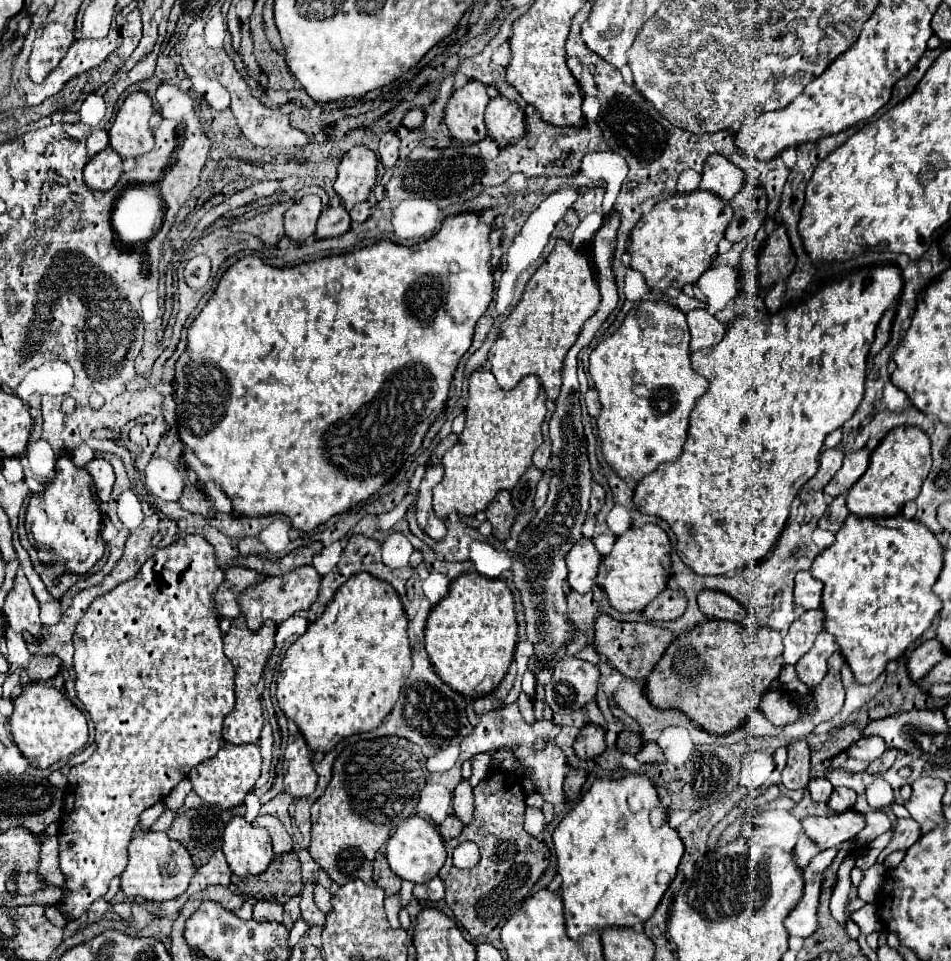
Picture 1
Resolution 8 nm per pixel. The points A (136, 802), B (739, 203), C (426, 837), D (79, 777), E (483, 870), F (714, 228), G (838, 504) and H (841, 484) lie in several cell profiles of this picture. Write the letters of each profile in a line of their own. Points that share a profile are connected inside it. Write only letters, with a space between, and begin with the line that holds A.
A D
B
C
E
F
G
H

